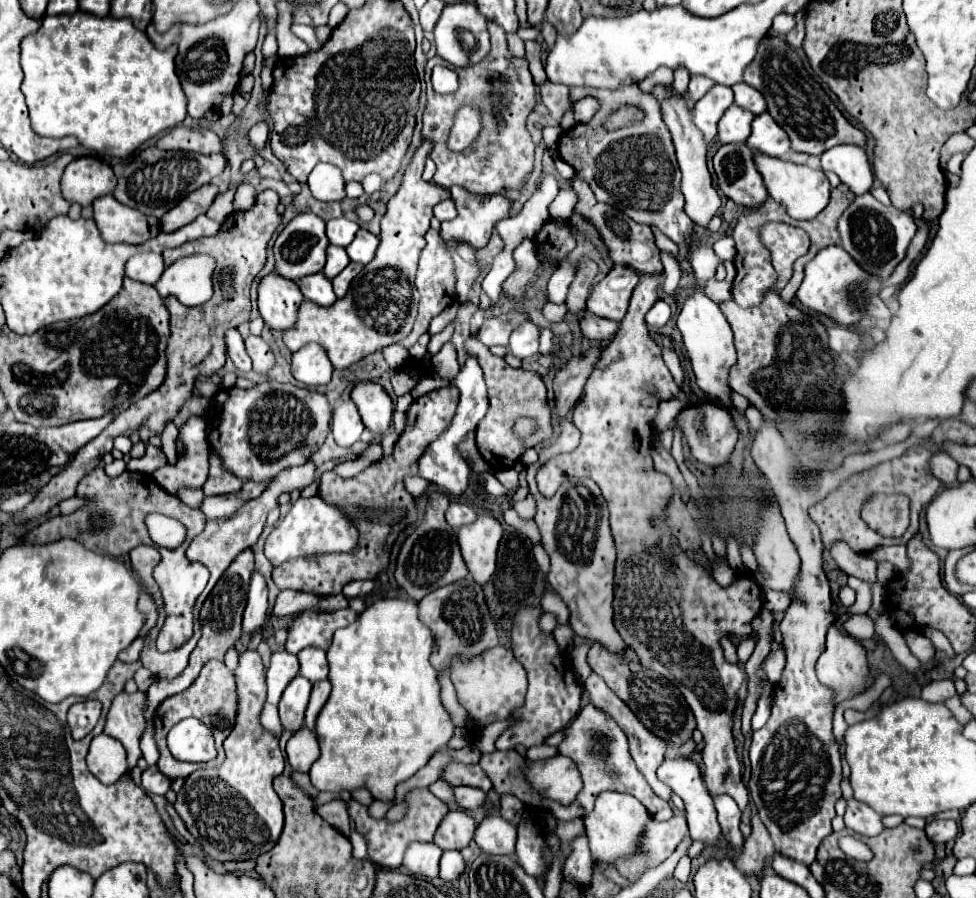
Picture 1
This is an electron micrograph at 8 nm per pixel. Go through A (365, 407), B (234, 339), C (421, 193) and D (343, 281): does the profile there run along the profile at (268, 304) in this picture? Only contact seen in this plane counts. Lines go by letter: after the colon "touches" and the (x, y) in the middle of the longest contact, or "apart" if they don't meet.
A: apart
B: apart
C: touches (296, 316)
D: apart

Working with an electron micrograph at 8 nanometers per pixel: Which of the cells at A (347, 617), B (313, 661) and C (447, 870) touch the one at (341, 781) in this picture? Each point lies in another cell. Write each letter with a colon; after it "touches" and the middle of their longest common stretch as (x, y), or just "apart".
A: touches (340, 628)
B: touches (327, 664)
C: apart

